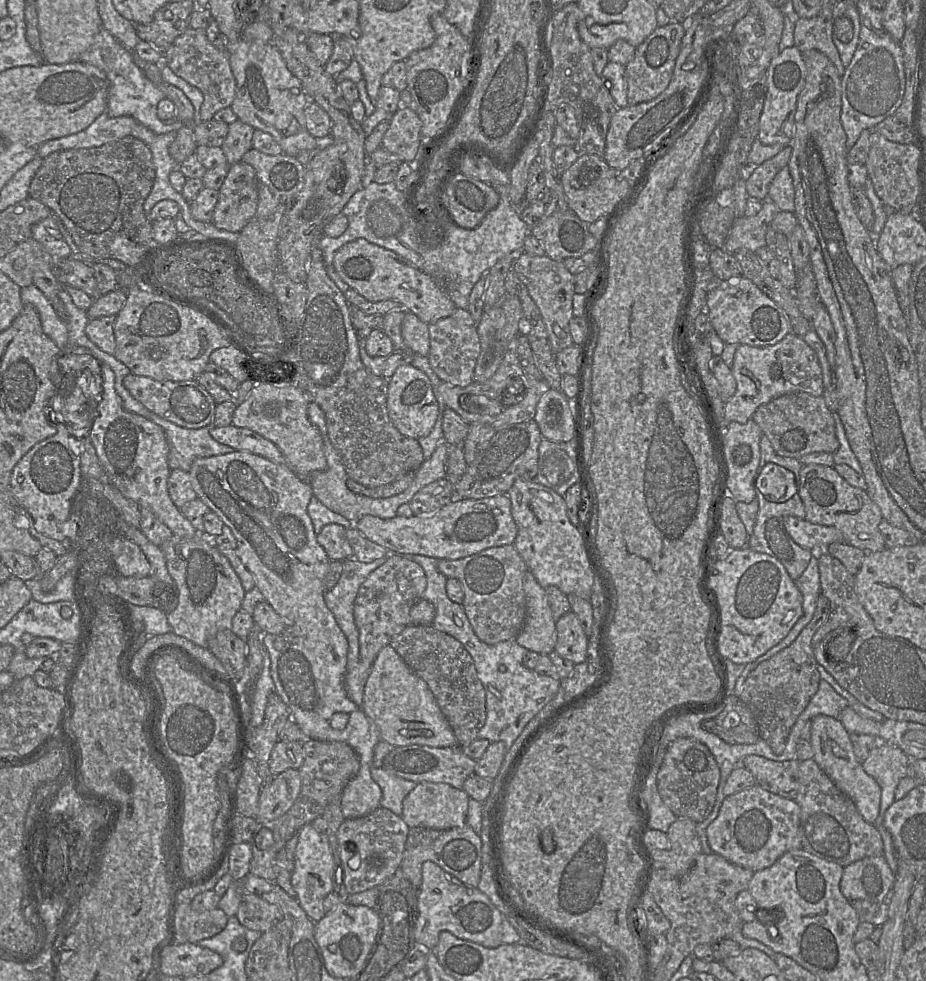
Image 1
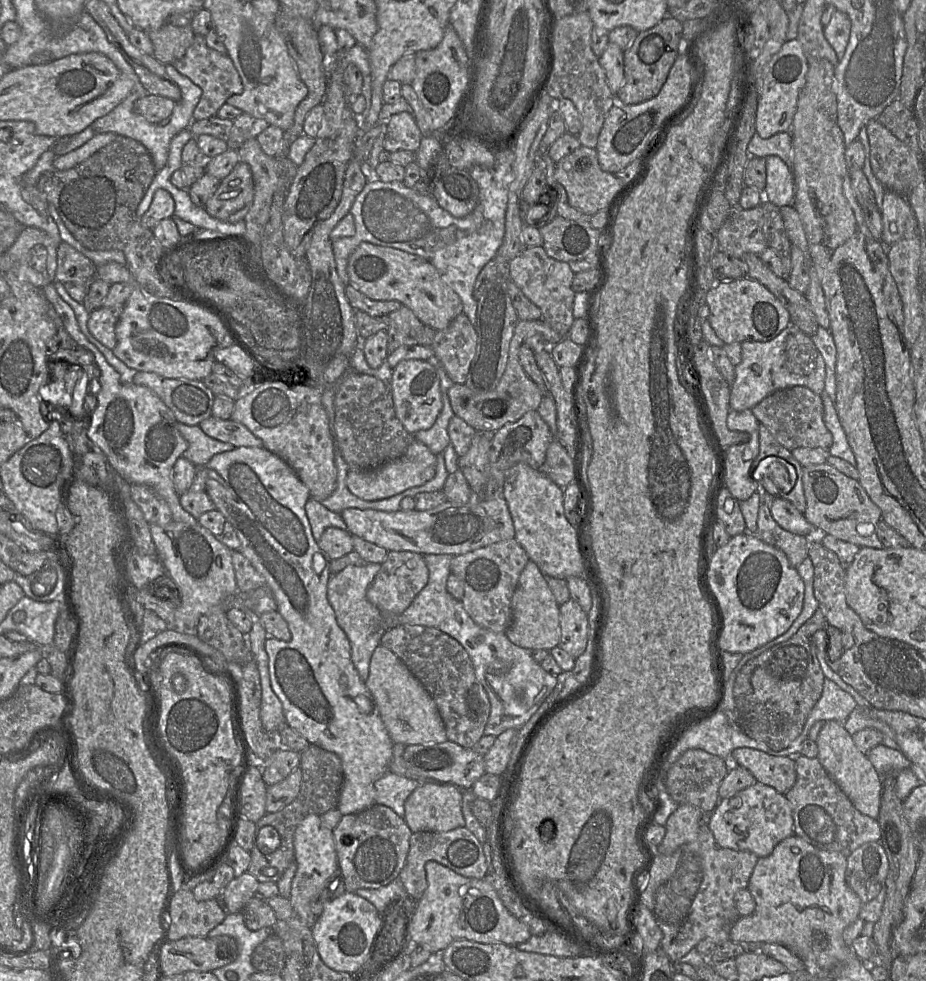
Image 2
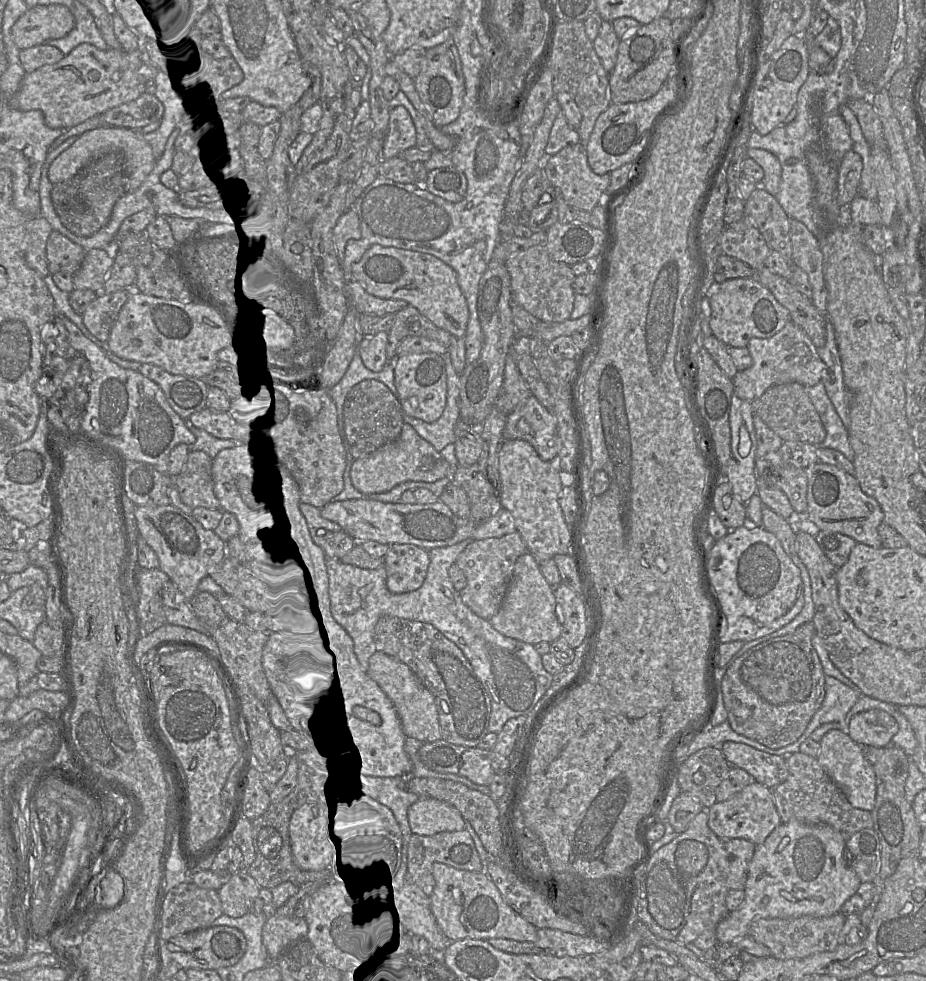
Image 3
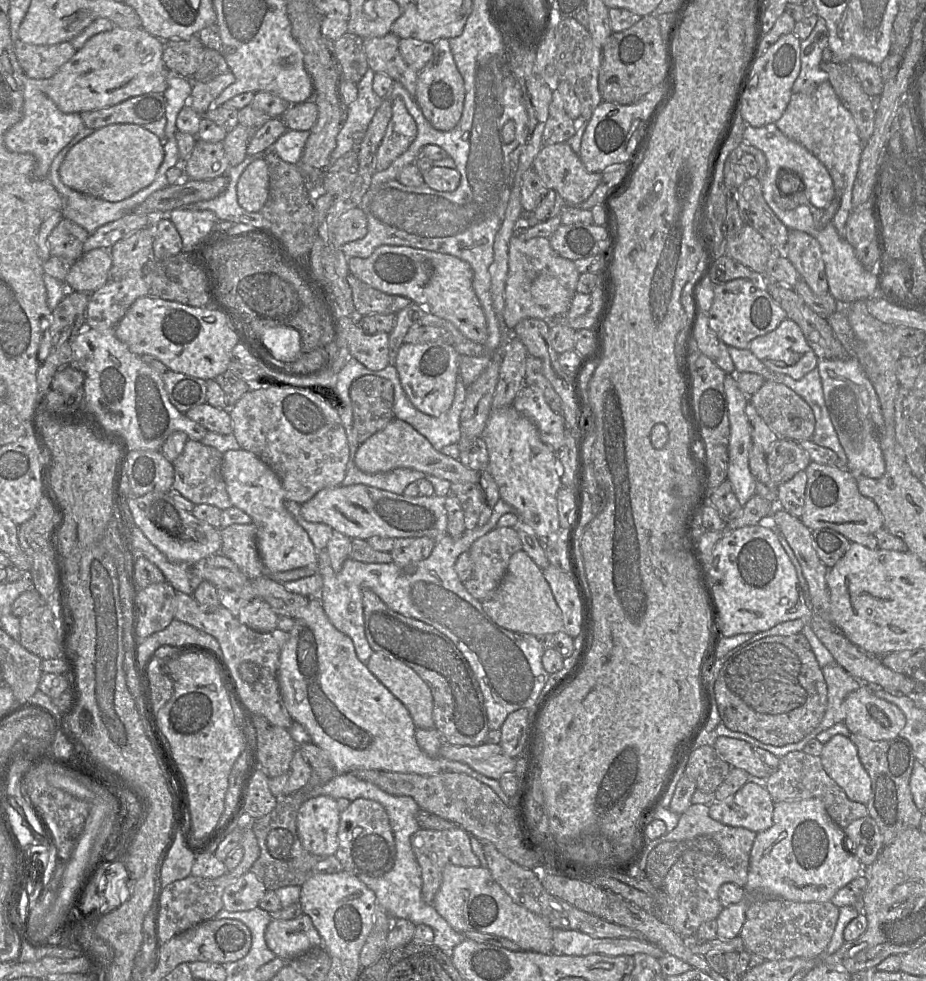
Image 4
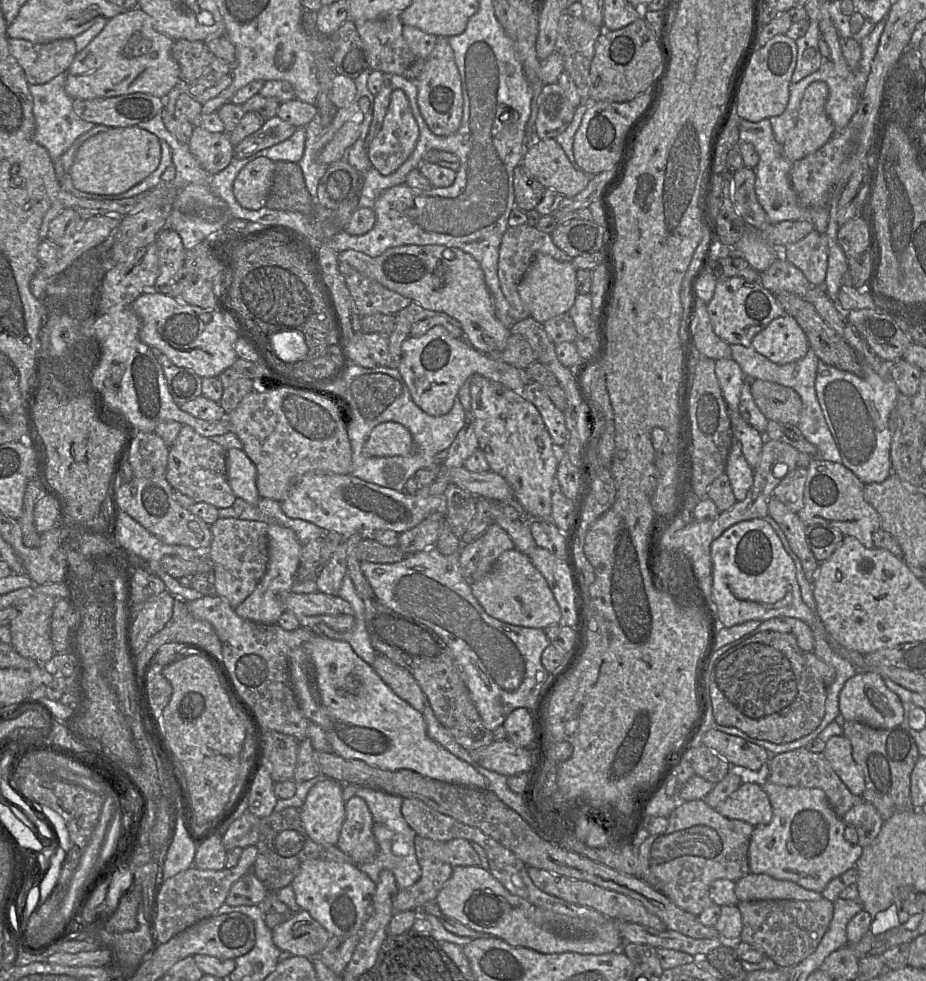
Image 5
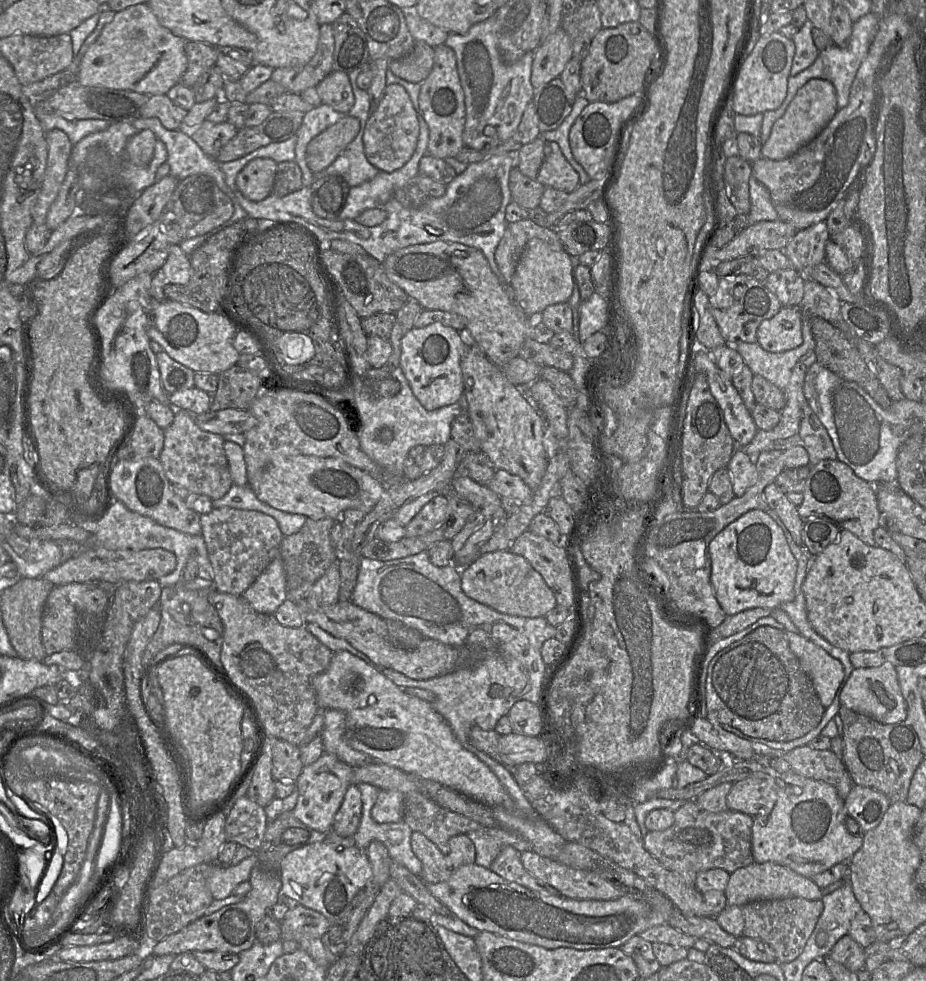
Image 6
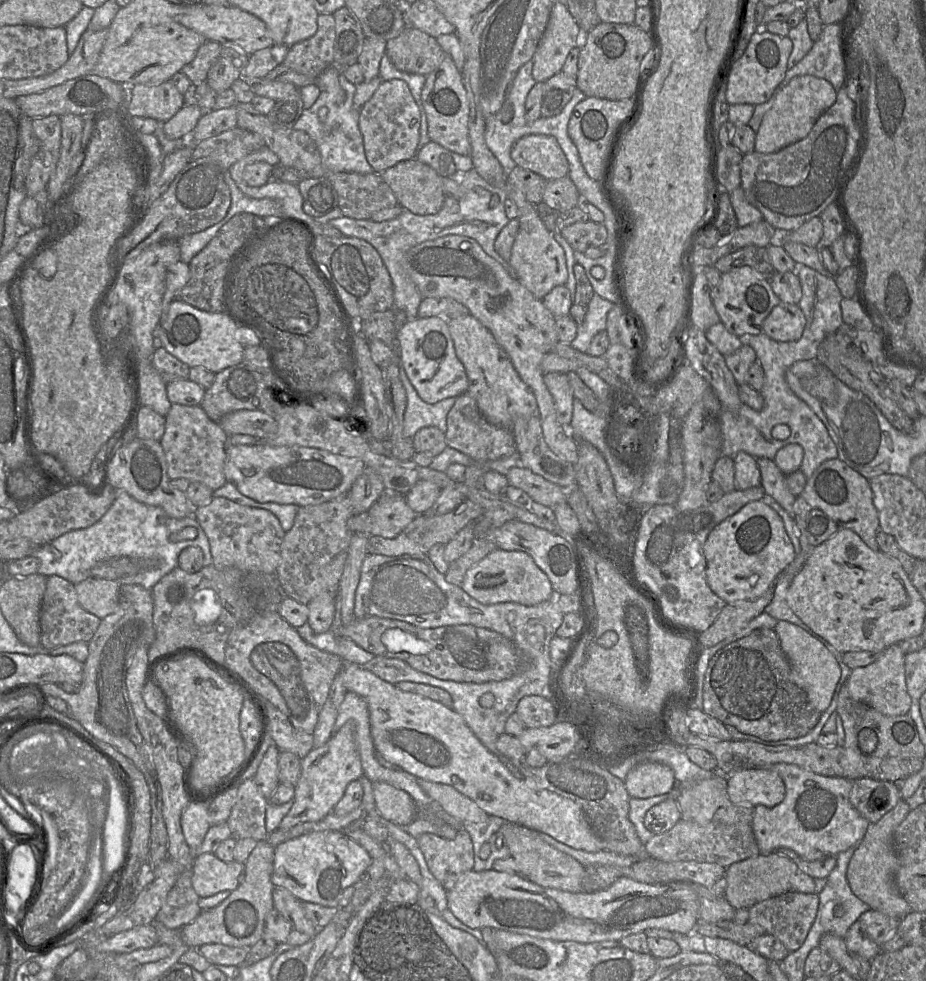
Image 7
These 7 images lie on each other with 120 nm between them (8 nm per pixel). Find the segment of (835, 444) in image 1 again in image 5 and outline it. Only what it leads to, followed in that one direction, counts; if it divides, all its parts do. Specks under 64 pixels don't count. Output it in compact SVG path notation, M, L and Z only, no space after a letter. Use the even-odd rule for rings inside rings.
M765 380L751 381L752 397L768 421L797 426L802 402L790 387Z

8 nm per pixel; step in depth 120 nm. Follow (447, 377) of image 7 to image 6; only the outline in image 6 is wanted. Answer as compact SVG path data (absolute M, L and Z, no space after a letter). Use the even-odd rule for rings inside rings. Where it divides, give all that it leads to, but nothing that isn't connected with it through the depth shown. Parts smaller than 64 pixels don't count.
M441 322L412 328L401 339L400 366L420 404L429 411L458 402L464 393L461 357L466 351L462 334Z

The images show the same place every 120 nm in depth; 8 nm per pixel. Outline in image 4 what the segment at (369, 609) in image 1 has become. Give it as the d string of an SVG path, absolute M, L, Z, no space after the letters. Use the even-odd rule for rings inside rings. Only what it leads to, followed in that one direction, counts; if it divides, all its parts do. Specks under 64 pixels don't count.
M429 537L397 538L390 552L392 562L396 564L403 573L414 574L418 564L428 558L435 546L435 540Z

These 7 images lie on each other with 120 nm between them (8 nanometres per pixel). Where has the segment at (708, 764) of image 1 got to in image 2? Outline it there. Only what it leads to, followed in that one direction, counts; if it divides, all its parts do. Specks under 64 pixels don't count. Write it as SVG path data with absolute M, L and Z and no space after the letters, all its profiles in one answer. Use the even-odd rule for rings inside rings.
M689 749L668 771L666 787L678 804L690 804L703 812L712 812L721 800L718 791L727 773L727 764L723 758L702 749Z

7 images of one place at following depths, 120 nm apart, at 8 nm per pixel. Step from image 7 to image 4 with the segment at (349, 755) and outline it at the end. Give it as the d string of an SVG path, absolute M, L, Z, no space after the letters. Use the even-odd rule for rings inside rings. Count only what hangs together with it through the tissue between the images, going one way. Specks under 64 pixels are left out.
M327 795L303 802L297 814L297 830L308 852L319 856L335 855L340 813L337 799Z

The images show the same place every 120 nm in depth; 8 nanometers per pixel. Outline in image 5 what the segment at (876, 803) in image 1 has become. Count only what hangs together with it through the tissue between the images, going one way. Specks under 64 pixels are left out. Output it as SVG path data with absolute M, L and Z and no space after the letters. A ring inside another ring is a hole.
M832 736L823 751L833 770L851 793L862 796L865 789L863 773L852 757L852 746L844 736Z

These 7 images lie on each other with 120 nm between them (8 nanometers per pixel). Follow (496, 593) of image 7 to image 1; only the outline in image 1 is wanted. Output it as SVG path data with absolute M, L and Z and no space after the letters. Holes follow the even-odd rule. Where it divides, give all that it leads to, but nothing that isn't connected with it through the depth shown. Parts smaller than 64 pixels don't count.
M528 570L523 577L526 618L515 638L518 645L540 655L549 655L556 645L556 621L543 588Z

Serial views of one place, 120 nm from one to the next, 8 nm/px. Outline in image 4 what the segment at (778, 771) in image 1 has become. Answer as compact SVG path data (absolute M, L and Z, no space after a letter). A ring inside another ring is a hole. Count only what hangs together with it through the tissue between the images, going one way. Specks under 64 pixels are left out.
M719 736L713 746L731 768L745 770L751 779L765 781L779 765L780 758L744 740Z

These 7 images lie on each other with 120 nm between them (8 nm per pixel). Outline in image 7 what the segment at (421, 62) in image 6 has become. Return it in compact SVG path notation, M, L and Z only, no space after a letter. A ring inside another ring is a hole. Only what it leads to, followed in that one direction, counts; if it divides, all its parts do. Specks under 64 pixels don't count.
M407 25L399 36L386 42L386 55L396 69L426 77L438 68L443 61L445 52L434 37Z

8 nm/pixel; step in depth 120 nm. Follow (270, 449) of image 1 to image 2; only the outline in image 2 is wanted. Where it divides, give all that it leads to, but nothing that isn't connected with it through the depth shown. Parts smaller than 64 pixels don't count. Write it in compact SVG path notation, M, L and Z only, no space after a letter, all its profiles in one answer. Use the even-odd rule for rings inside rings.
M213 416L198 425L211 438L238 447L263 447L263 442L246 426L232 419L221 420Z

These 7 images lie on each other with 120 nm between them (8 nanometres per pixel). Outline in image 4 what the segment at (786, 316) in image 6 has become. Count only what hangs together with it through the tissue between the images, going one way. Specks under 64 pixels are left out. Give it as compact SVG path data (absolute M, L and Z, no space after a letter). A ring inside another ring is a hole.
M789 318L784 319L775 330L753 339L748 349L771 371L795 380L804 377L818 364L818 357L808 345L802 330Z

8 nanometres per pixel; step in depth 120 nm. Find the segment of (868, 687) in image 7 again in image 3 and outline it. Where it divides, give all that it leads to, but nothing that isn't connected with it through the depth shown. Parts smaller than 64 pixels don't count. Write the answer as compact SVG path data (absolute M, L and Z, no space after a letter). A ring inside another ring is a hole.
M880 709L857 713L850 719L848 727L851 739L861 746L891 745L893 736L899 731L896 720Z

